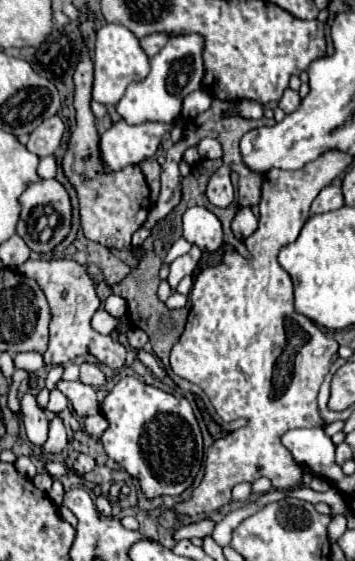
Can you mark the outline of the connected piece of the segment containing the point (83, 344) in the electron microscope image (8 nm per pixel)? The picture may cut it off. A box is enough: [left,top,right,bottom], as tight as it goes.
[16,260,126,368]

